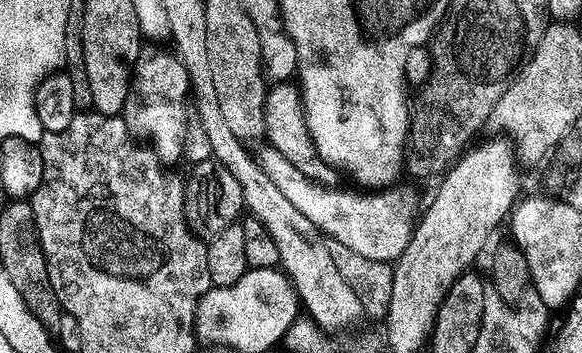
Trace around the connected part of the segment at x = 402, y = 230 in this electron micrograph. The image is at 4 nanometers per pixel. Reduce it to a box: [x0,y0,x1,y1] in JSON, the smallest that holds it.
[252,144,415,264]

